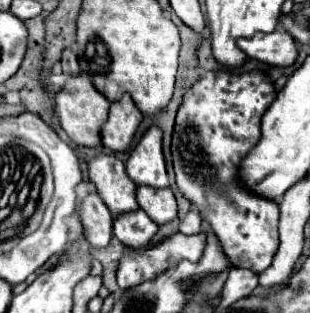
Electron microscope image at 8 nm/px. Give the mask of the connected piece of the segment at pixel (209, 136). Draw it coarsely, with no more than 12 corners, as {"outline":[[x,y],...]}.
{"outline":[[206,71],[172,135],[180,193],[234,267],[278,251],[278,203],[242,185],[278,91]]}

